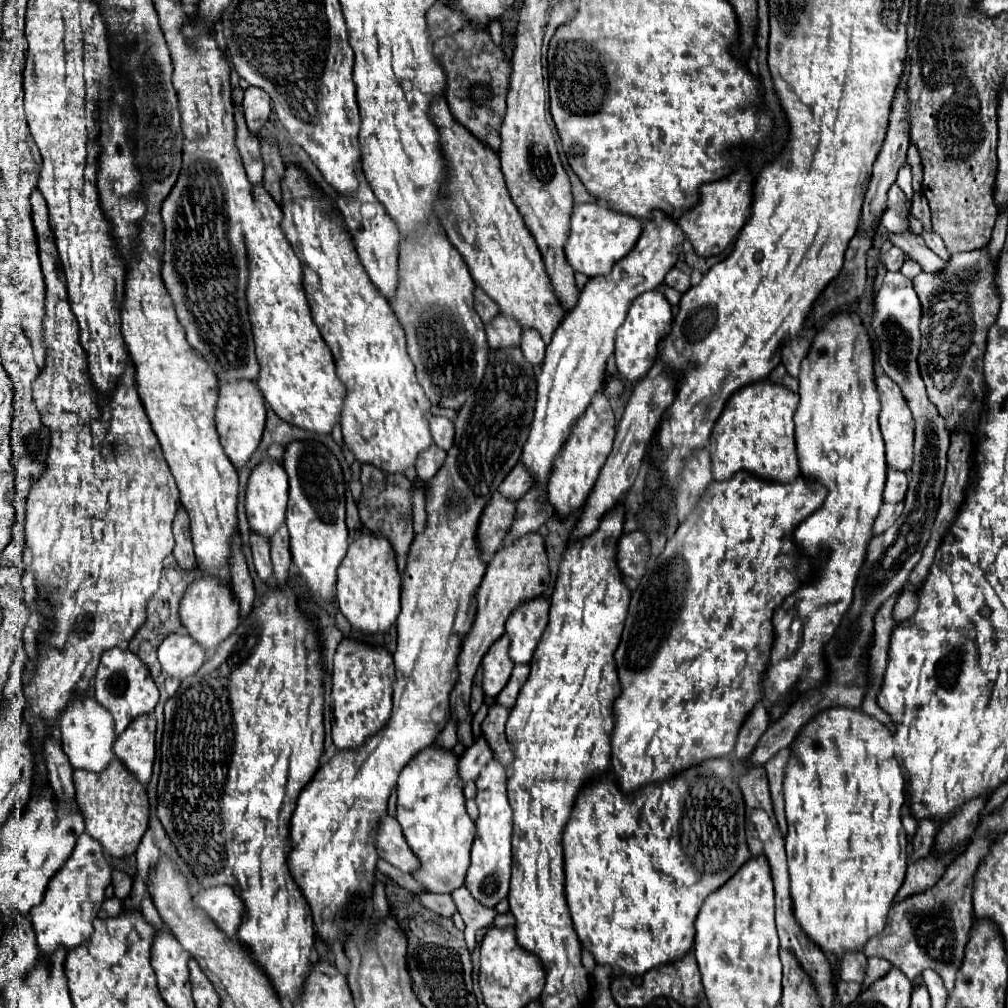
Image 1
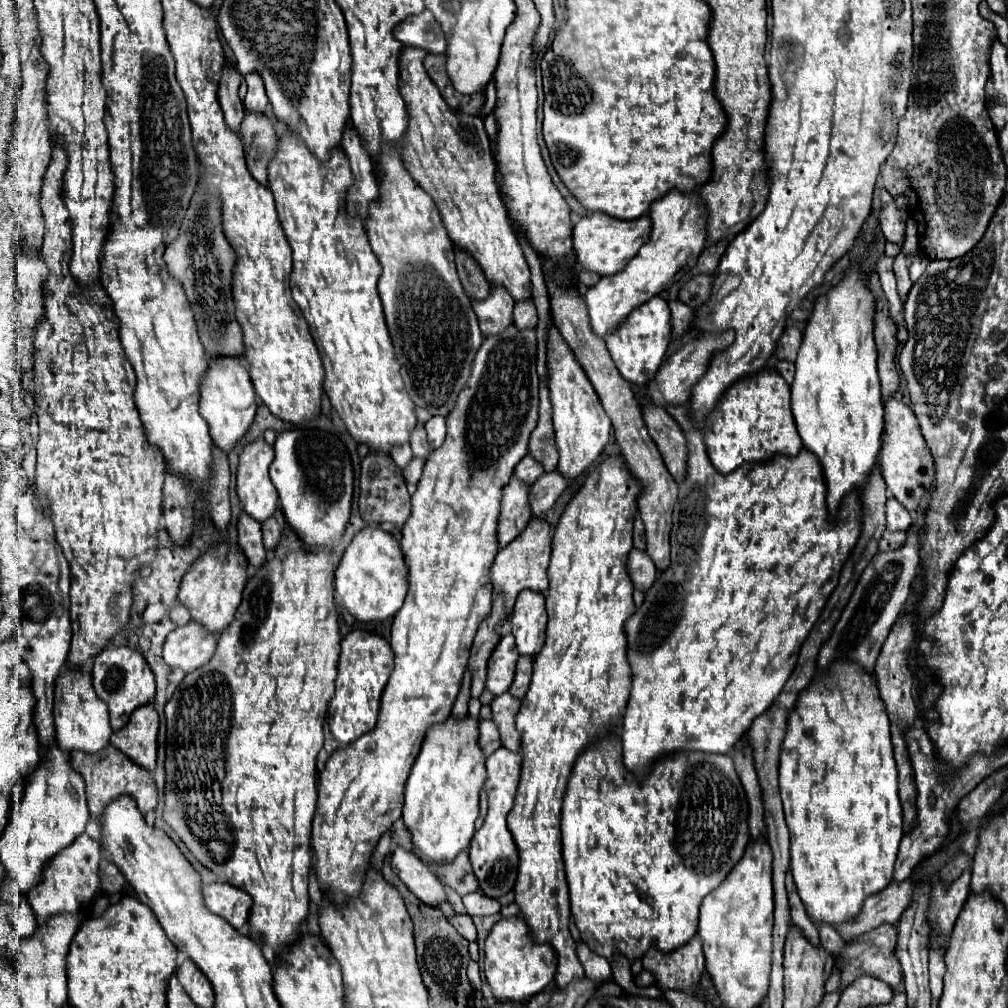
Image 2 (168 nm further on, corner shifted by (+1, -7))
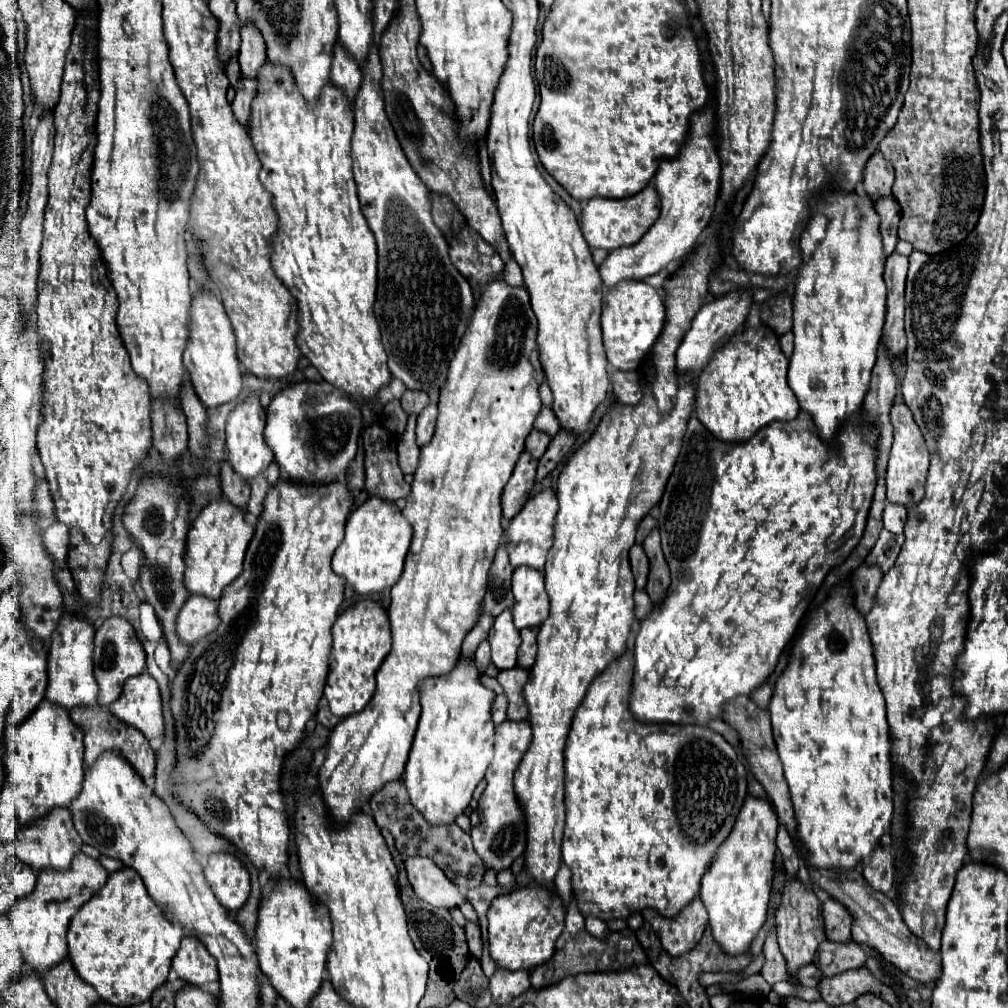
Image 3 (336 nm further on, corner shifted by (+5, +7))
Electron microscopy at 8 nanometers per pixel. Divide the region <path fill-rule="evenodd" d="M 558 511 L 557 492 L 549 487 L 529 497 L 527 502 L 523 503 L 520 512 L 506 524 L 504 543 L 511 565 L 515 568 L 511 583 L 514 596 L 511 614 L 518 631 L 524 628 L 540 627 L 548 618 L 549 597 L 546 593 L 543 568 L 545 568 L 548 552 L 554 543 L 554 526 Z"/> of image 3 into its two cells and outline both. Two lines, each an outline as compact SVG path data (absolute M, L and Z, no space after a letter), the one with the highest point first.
M549 487L529 497L527 502L523 503L520 512L512 518L512 521L507 522L504 543L513 568L528 566L543 571L548 552L554 543L554 526L558 511L557 492Z
M519 566L513 572L511 589L514 596L511 614L516 629L540 627L549 614L543 571Z

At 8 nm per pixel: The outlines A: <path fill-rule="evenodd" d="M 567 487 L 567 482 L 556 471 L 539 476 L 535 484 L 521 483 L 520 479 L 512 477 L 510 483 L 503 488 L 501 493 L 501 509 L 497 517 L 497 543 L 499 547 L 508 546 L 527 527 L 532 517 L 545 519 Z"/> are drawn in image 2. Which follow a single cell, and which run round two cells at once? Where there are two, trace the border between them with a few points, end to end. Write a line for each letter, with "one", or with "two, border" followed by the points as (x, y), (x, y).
A: two, border (529, 485), (527, 501), (530, 513), (533, 516)

